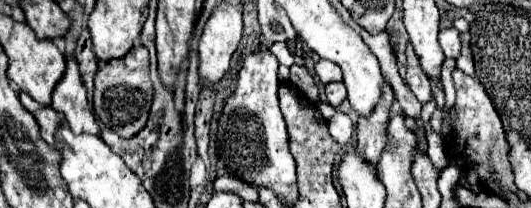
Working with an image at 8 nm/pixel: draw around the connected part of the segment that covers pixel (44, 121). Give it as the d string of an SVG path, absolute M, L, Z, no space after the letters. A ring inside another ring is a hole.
M20 93L20 101L22 101L22 105L34 115L34 119L38 121L38 125L40 125L40 135L42 135L42 139L48 143L48 145L56 145L56 141L54 141L54 133L56 133L56 129L58 129L58 123L60 123L60 119L62 119L62 115L58 113L58 111L54 111L50 105L38 105L28 93Z

